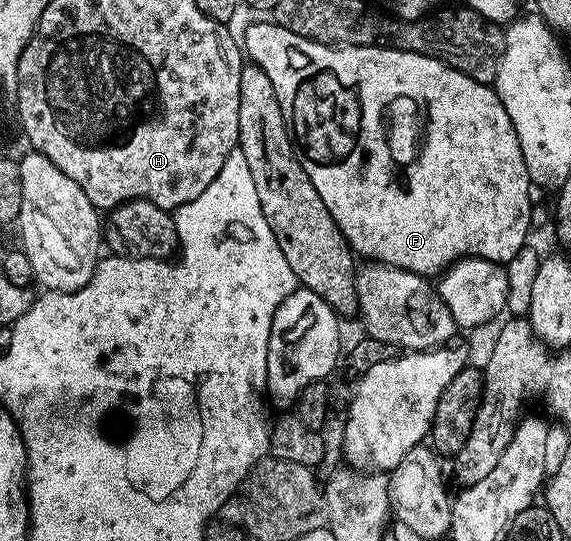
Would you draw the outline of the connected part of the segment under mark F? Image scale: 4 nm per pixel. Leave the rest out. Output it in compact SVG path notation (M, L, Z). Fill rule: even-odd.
M272 21L253 23L246 29L243 51L255 66L267 73L275 88L275 97L279 97L279 109L283 109L289 136L293 139L293 154L299 165L303 165L303 173L311 177L315 193L323 197L327 213L331 213L335 225L339 225L343 237L358 256L366 255L369 258L366 260L386 267L398 267L416 275L437 277L458 259L476 257L509 265L520 253L529 235L529 222L533 219L533 199L529 196L531 184L523 161L523 149L519 149L519 137L515 137L515 125L511 125L511 117L507 117L503 101L499 101L496 90L490 84L475 81L462 71L419 53L396 51L390 47L328 47L325 43L299 37L291 33L291 29L278 27Z

